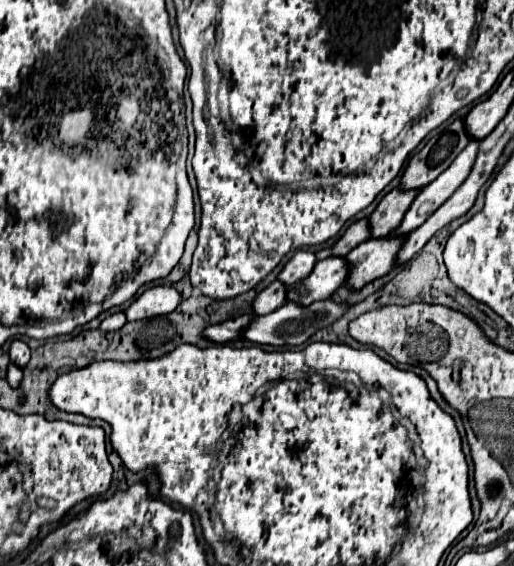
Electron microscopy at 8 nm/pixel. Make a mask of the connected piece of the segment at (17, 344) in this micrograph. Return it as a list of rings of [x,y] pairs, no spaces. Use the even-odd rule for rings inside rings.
[[[15,339],[15,341],[11,343],[9,355],[11,355],[11,363],[13,363],[13,365],[17,365],[17,367],[25,367],[25,365],[29,363],[29,355],[31,355],[31,351],[29,351],[29,347],[27,347],[23,341]]]

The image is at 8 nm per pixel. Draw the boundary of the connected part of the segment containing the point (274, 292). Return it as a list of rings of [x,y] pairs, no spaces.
[[[273,281],[271,285],[267,285],[253,301],[253,315],[267,315],[281,307],[285,303],[285,293],[287,287],[283,283]]]

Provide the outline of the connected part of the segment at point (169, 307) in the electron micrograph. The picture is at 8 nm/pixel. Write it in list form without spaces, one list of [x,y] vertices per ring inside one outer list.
[[[151,287],[139,299],[135,299],[125,311],[129,321],[139,321],[157,315],[169,315],[181,301],[181,295],[173,287]]]

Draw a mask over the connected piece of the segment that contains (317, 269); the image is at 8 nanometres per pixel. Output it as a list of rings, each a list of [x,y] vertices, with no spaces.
[[[345,259],[317,261],[313,271],[309,273],[309,277],[305,277],[305,281],[303,281],[309,287],[309,295],[299,305],[307,307],[315,301],[329,299],[333,295],[333,291],[343,285],[345,279],[347,279]]]

